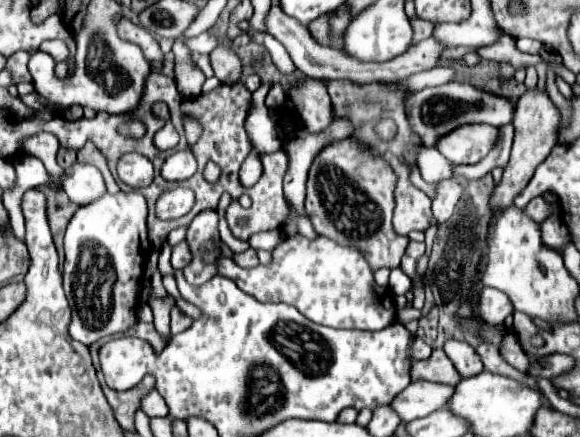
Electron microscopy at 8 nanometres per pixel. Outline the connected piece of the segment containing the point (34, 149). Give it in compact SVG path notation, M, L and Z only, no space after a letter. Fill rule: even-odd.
M36 133L34 137L24 137L22 139L22 151L38 157L48 173L62 173L62 167L56 163L56 153L58 153L58 139L52 133Z

